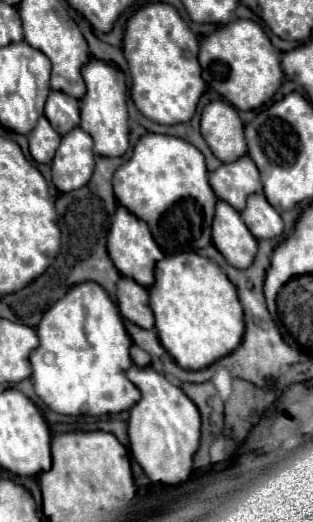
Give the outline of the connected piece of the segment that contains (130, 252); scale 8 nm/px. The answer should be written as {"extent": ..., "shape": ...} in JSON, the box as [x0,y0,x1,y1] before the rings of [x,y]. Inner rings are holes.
{"extent":[107,205,165,287],"shape":[[[121,205],[117,207],[117,213],[113,215],[113,221],[111,221],[111,227],[109,227],[107,251],[109,251],[109,257],[111,257],[113,265],[119,269],[119,273],[137,281],[143,287],[153,285],[153,281],[155,281],[155,277],[153,277],[155,263],[165,256],[163,251],[159,249],[159,245],[153,241],[151,231],[145,225],[145,221],[141,221],[139,217],[133,217],[133,213],[129,213]]]}

